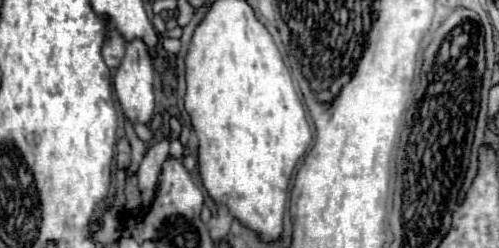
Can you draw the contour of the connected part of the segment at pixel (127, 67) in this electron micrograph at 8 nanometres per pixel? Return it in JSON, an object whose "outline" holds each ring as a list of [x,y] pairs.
{"outline":[[[142,41],[126,45],[126,57],[116,69],[113,88],[130,123],[148,123],[154,113],[154,67]]]}

